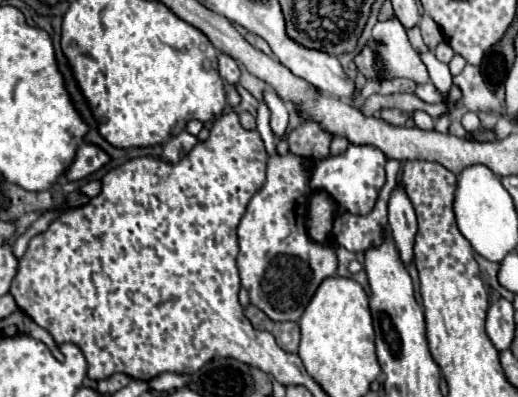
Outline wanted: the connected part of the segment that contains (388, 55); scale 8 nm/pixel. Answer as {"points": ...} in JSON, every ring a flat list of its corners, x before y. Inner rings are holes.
{"points":[[398,18,378,22,372,32,374,52,382,66,382,78,410,78,416,84,426,84,428,70,408,42,404,26]]}

